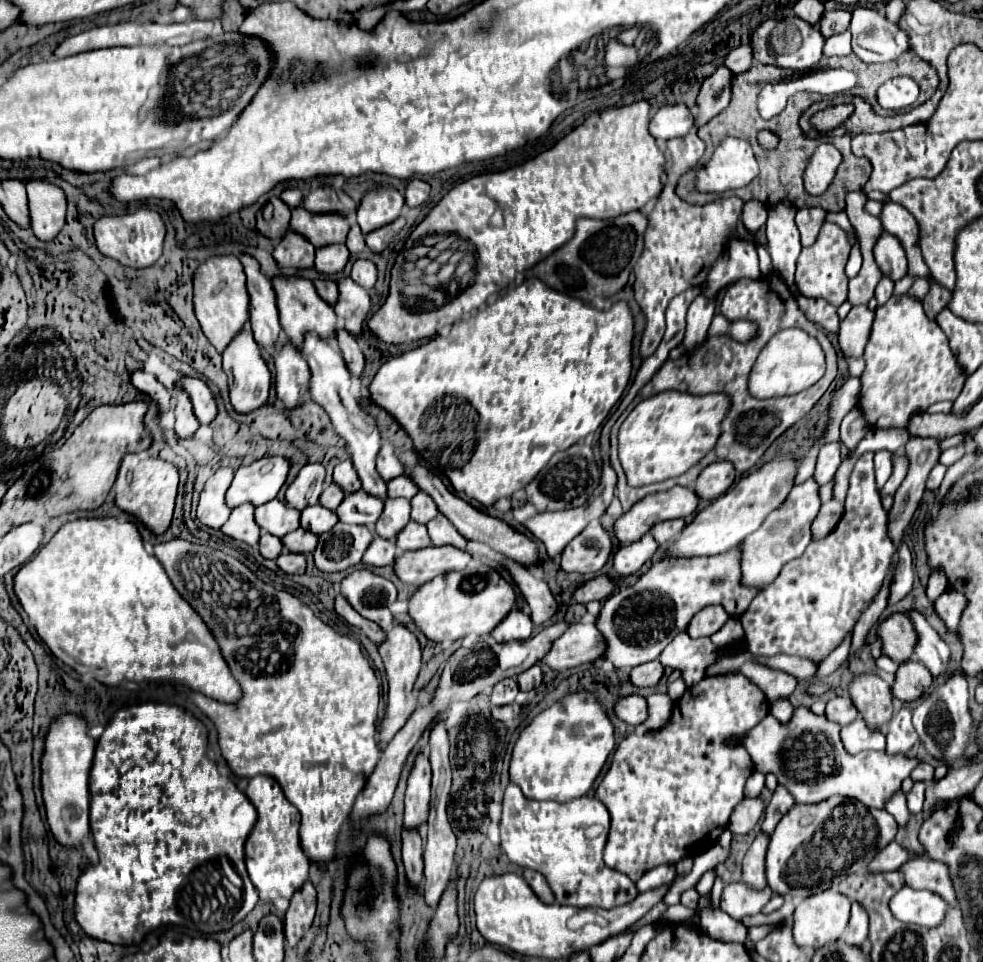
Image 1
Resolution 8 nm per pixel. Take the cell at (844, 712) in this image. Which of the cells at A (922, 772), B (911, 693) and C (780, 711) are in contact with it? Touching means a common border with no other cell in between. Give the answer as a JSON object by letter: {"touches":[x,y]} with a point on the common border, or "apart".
{"A":"apart","B":"apart","C":"apart"}

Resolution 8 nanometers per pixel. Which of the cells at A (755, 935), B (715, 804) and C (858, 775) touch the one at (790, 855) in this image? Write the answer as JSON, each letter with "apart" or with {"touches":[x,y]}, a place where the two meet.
{"A":"apart","B":"apart","C":{"touches":[842,796]}}

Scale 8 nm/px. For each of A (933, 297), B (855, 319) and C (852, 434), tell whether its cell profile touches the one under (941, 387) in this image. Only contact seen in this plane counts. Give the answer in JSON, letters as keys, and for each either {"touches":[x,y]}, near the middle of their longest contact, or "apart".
{"A":{"touches":[925,312]},"B":{"touches":[869,334]},"C":{"touches":[864,415]}}

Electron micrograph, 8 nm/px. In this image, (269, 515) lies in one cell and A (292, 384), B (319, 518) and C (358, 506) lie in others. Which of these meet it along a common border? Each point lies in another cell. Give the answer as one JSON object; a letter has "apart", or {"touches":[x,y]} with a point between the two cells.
{"A":"apart","B":{"touches":[298,518]},"C":"apart"}

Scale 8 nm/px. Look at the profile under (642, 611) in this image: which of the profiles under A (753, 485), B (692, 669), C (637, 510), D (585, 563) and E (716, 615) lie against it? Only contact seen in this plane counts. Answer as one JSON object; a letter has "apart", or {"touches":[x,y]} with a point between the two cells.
{"A":{"touches":[701,556]},"B":{"touches":[670,641]},"C":"apart","D":"apart","E":{"touches":[709,605]}}

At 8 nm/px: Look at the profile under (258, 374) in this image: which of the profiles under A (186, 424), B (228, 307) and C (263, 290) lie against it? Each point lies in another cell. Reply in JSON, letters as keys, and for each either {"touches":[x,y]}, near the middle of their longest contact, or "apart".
{"A":"apart","B":{"touches":[233,339]},"C":{"touches":[252,335]}}

